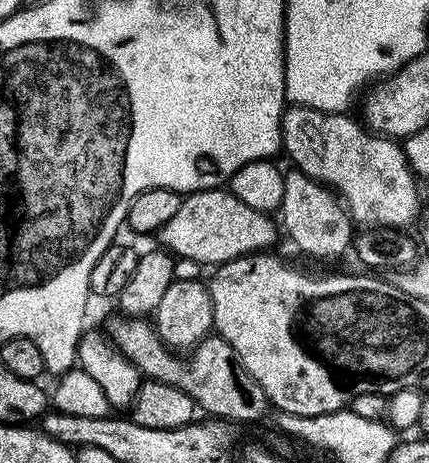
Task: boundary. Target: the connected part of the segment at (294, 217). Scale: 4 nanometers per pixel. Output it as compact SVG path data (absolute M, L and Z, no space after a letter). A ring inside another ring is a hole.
M292 168L285 173L278 218L282 223L283 233L285 230L289 240L302 253L309 254L312 258L340 258L347 250L349 253L353 245L354 223L348 207L344 205L335 190L328 189L321 182L315 182L301 170Z

